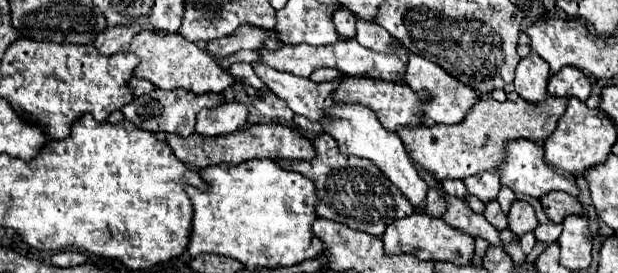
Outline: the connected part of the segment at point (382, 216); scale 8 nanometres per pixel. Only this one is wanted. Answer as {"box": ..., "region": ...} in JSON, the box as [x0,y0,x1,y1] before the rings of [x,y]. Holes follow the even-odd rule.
{"box":[277,135,415,237],"region":[[[327,135],[313,141],[313,145],[317,149],[315,161],[309,163],[309,161],[285,161],[283,159],[277,163],[283,169],[297,171],[315,183],[317,195],[319,195],[319,201],[317,201],[319,217],[331,219],[331,221],[343,223],[351,229],[365,231],[365,233],[379,237],[385,233],[389,221],[409,217],[415,211],[413,205],[409,205],[409,201],[405,201],[403,193],[381,171],[377,171],[377,165],[373,165],[373,161],[341,153],[337,147],[337,141],[333,141],[333,137],[327,137]],[[323,139],[327,139],[327,147],[325,147]]]}

